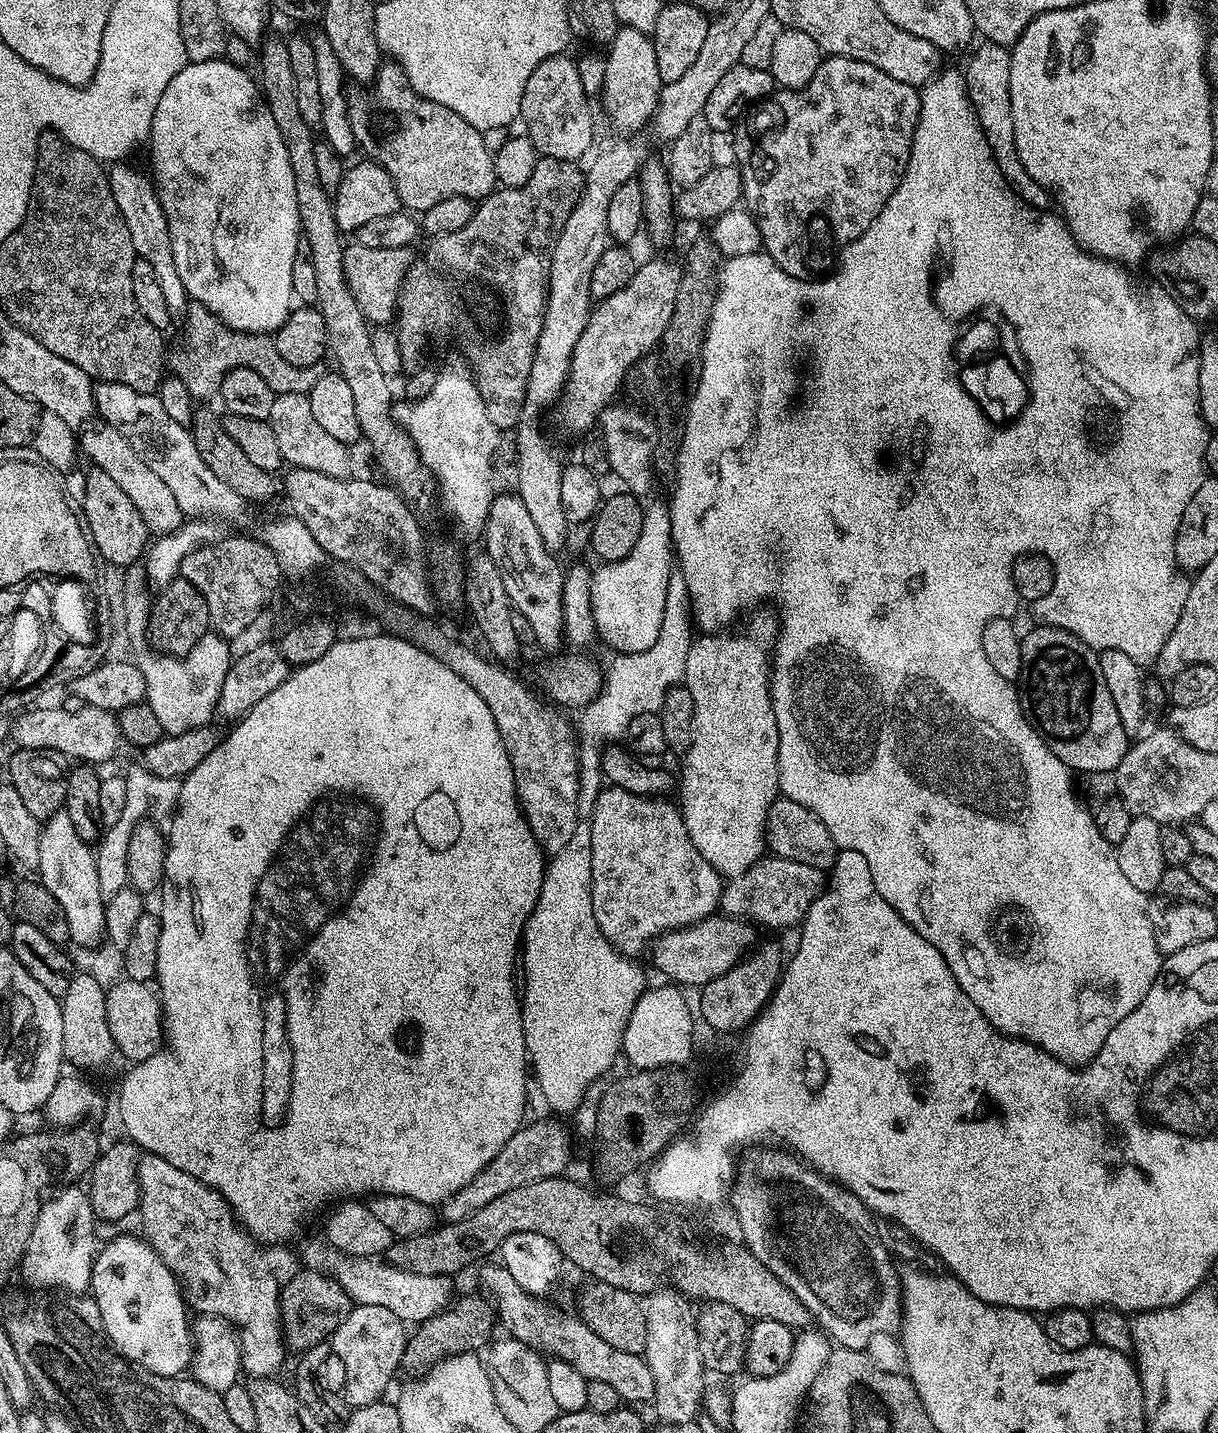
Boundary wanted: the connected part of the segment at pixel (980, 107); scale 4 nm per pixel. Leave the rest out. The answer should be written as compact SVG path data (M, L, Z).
M986 42L982 44L964 66L967 92L979 124L990 143L991 152L998 162L999 172L1016 192L1020 200L1026 201L1029 207L1049 211L1053 207L1053 199L1041 184L1034 182L1028 172L1027 163L1018 158L1017 146L1014 142L1013 107L1010 106L1010 62L1011 53L1005 45Z

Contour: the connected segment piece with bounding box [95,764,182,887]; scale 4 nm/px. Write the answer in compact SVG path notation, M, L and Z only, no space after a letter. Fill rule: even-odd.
M136 764L128 772L125 771L124 781L126 782L126 807L122 810L122 817L118 822L107 827L96 846L96 865L100 887L104 885L104 880L120 880L123 886L127 885L126 854L129 852L129 836L133 833L134 826L148 817L155 816L154 814L166 815L165 817L171 815L180 799L182 786L180 780L159 779L140 764ZM104 872L108 872L108 876L104 876Z

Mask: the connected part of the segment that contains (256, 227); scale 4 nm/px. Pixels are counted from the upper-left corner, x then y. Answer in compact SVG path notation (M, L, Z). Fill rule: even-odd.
M221 58L210 62L187 63L185 67L170 79L154 110L150 145L152 144L151 179L156 185L162 210L170 226L170 242L174 250L174 266L178 266L178 278L186 286L189 297L197 300L210 314L214 314L226 326L239 332L275 333L286 322L294 307L292 287L294 286L294 254L302 238L300 219L298 218L298 198L294 195L294 170L290 170L290 154L286 154L286 142L278 134L274 114L270 114L268 104L264 101L259 83L247 76L243 67L234 65L228 59Z

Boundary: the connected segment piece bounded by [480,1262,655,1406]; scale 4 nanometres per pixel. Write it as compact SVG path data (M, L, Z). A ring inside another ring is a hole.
M495 1262L496 1264L488 1264L485 1263L483 1267L485 1266L484 1269L481 1270L480 1272L480 1284L485 1293L490 1297L491 1303L494 1305L495 1309L495 1314L498 1317L499 1323L503 1326L504 1323L504 1328L509 1337L513 1340L517 1340L518 1342L522 1342L527 1346L528 1348L535 1348L539 1349L541 1353L547 1354L549 1357L561 1360L562 1362L566 1362L570 1366L574 1366L574 1370L578 1370L578 1374L582 1374L585 1378L585 1380L593 1380L594 1382L606 1382L609 1384L613 1390L618 1390L618 1394L620 1395L621 1401L627 1402L629 1405L632 1406L640 1406L636 1404L644 1404L647 1402L652 1402L655 1401L655 1378L654 1374L651 1373L650 1366L647 1365L646 1360L644 1359L643 1355L641 1354L626 1354L626 1350L617 1350L614 1346L609 1346L606 1341L602 1338L598 1338L598 1334L594 1334L594 1330L590 1330L590 1326L586 1326L584 1324L584 1321L580 1319L579 1315L573 1314L572 1316L568 1312L559 1312L558 1309L556 1308L551 1308L550 1305L544 1304L548 1302L541 1302L537 1297L529 1295L528 1292L524 1292L522 1290L522 1286L518 1286L518 1282L514 1282L514 1278L512 1275L510 1275L509 1272L504 1268L503 1263L500 1262Z

